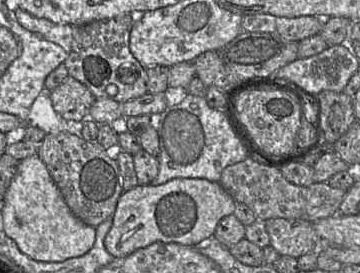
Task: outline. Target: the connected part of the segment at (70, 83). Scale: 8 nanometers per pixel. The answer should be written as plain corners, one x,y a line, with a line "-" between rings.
70,76
51,90
50,98
59,116
76,121
88,118
89,109
96,100
84,84

